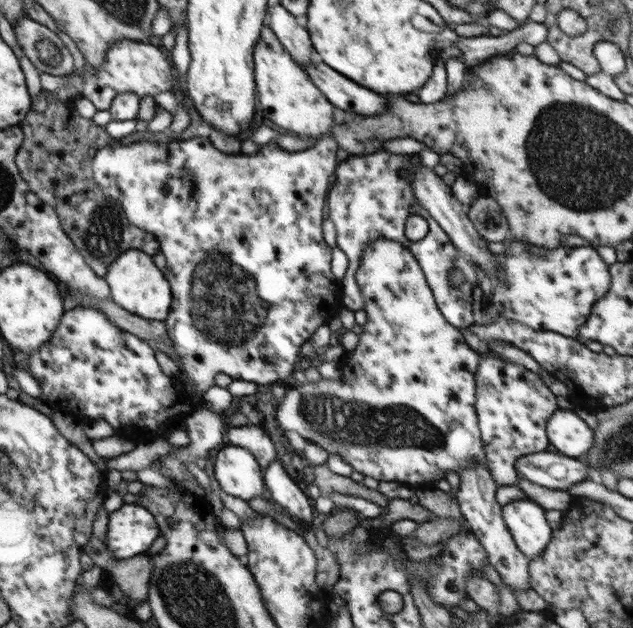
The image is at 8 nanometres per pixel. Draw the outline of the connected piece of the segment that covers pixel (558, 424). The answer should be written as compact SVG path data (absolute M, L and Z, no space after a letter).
M559 409L549 418L546 433L559 453L575 459L591 448L594 439L594 430L569 409Z

